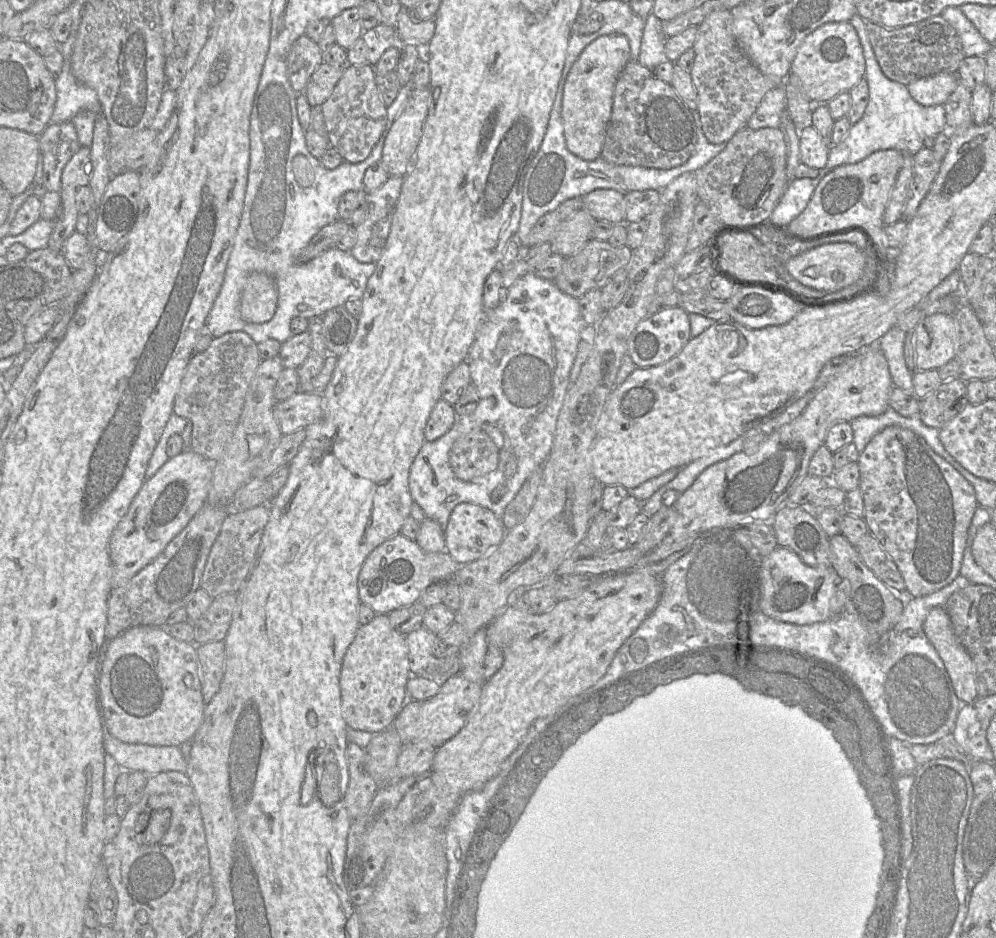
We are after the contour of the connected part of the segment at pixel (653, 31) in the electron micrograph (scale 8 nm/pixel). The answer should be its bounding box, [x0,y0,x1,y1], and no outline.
[638,13,667,66]

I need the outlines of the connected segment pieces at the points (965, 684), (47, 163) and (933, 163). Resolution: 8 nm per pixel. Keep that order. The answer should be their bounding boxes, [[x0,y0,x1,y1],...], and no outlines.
[[923,607,978,704],[39,121,81,192],[904,147,942,219]]

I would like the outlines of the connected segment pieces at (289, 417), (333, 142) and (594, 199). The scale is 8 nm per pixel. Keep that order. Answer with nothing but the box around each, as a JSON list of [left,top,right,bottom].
[[273,391,324,435],[321,65,387,162],[581,189,625,222]]

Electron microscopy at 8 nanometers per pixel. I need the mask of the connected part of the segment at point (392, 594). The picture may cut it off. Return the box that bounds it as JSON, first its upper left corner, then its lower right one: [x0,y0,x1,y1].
[357,533,459,614]

